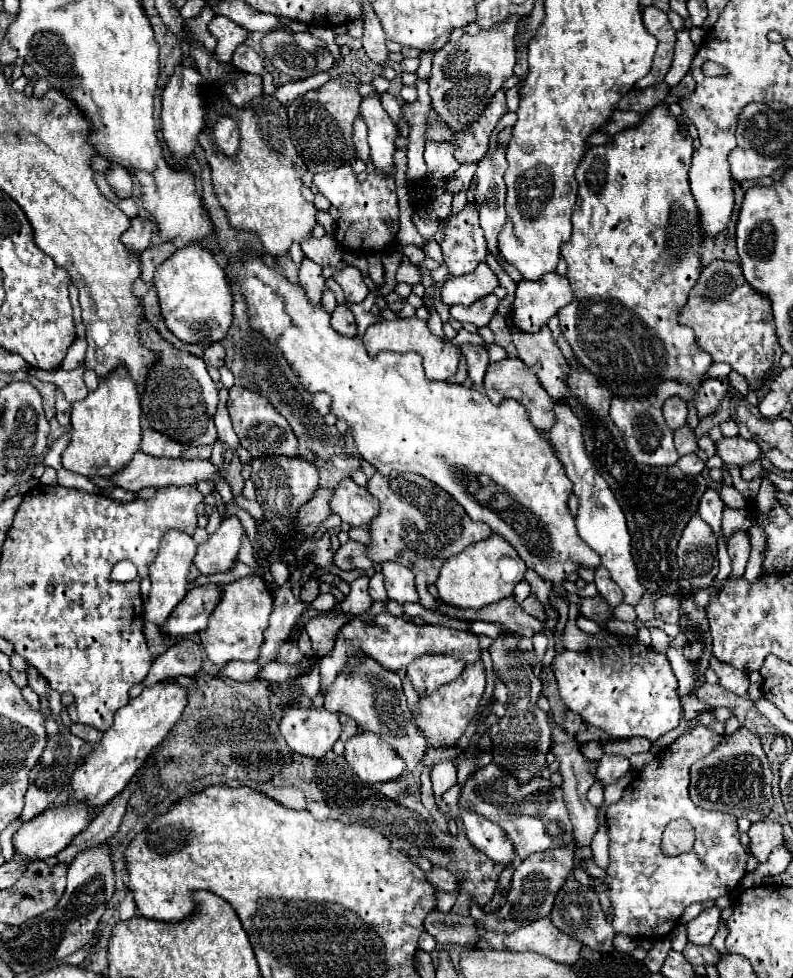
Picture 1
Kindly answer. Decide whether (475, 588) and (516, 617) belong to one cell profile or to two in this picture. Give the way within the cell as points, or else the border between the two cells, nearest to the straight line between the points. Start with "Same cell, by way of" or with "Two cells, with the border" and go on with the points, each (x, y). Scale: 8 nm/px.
Two cells, with the border (439, 603), (458, 607), (459, 609), (480, 609), (485, 608), (485, 605), (492, 605), (514, 594)

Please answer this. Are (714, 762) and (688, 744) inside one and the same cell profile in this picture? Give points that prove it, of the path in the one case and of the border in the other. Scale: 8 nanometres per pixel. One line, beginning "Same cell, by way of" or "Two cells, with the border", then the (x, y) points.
Two cells, with the border (724, 735), (722, 741), (715, 745), (712, 753), (706, 754), (704, 757), (701, 757), (701, 760), (691, 765), (689, 793)

